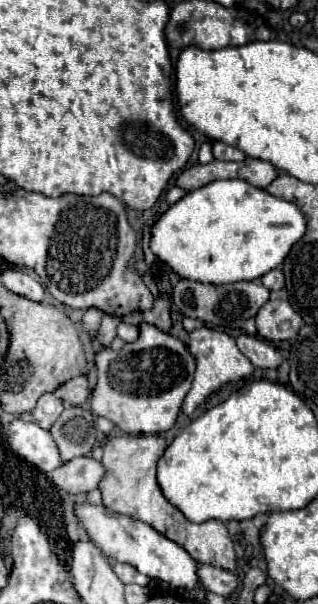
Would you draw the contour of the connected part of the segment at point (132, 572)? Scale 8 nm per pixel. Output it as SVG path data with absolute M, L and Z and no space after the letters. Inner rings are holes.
M114 563L114 573L120 577L122 583L136 583L136 585L148 585L150 577L142 575L136 567L128 563Z

